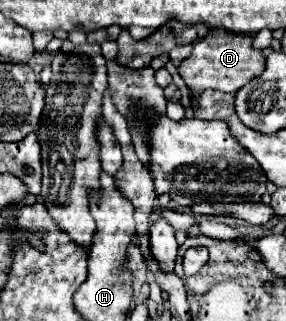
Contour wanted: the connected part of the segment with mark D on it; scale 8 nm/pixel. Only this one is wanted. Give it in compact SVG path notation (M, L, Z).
M212 27L208 35L192 45L192 55L184 59L178 67L186 85L200 93L204 89L218 89L226 93L236 93L250 79L258 77L266 67L266 57L262 49L254 47L254 37L244 33L230 33L224 27Z

